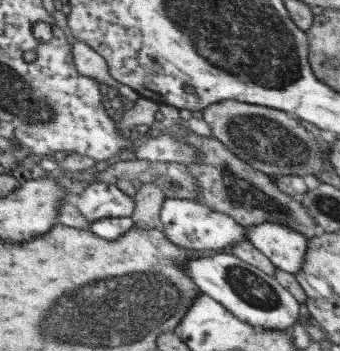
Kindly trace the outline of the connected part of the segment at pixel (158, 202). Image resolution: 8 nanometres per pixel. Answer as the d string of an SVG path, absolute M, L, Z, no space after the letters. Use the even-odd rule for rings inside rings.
M143 183L135 196L135 224L144 229L162 228L162 210L167 196L156 183Z

